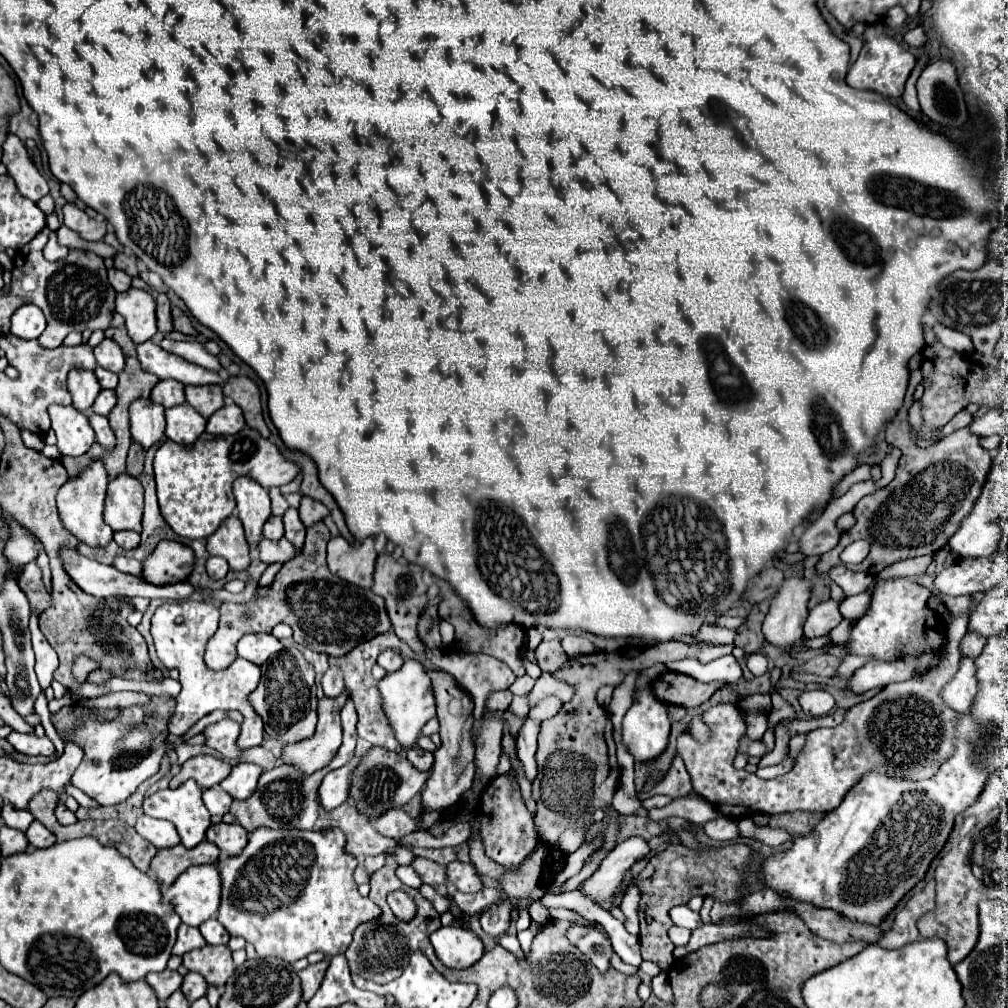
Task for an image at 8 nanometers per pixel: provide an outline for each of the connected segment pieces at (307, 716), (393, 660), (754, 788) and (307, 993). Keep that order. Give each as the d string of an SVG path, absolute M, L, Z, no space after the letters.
M286 648L282 654L274 654L262 664L262 680L254 694L250 694L250 702L258 708L258 714L264 720L264 730L268 736L282 744L294 744L310 738L316 730L316 684L314 684L314 668L304 660L298 648Z
M384 650L384 652L378 656L378 664L380 664L386 672L396 672L396 670L404 664L404 658L402 658L400 650Z
M952 614L942 662L932 672L914 676L906 682L888 684L874 698L848 708L842 724L834 728L818 728L806 734L806 744L796 756L792 772L762 780L756 774L734 768L738 742L746 734L746 722L734 702L716 704L702 714L702 722L710 728L710 740L700 744L690 732L678 736L678 754L692 778L694 792L708 800L722 816L740 820L754 814L782 814L794 810L830 812L858 778L870 770L894 774L910 780L930 778L938 764L952 754L954 718L958 712L948 708L942 698L942 686L956 674L960 662L960 638L968 630L970 614Z
M328 958L318 964L310 964L308 968L298 972L300 982L302 982L302 1002L308 1002L316 994L316 990L320 988L320 982L324 978L326 966L328 966Z

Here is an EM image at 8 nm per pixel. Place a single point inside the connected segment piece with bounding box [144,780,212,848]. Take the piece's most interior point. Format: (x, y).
(183, 807)

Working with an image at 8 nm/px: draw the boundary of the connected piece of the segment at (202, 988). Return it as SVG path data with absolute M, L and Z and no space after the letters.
M188 972L184 976L184 982L182 982L182 988L180 990L186 994L186 998L190 1002L194 1002L194 1000L198 1000L198 998L202 998L206 994L206 988L208 988L208 984L206 984L206 980L204 980L202 974Z

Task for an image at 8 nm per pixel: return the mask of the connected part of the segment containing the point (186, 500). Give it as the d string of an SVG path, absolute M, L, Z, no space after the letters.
M244 428L230 438L204 432L194 444L166 440L154 456L154 477L162 516L178 536L192 540L208 538L220 522L232 514L232 482L236 478L250 476L264 488L272 488L292 482L298 472L298 464L286 460L276 444L262 438L252 428Z

